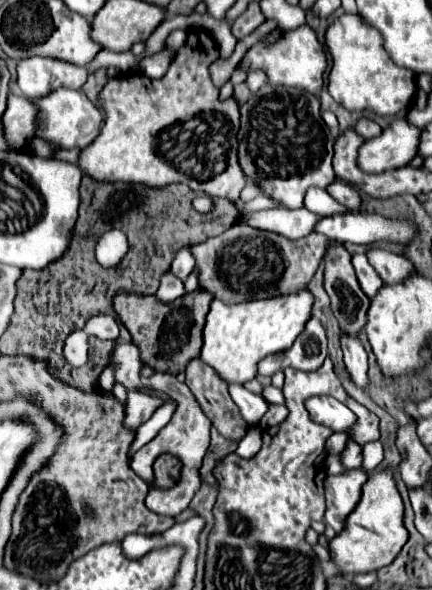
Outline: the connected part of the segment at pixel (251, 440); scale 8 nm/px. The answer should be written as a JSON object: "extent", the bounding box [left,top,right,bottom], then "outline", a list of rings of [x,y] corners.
{"extent":[236,429,262,459],"outline":[[[257,429],[248,430],[247,434],[238,443],[236,453],[244,459],[249,459],[256,455],[262,446],[262,434]]]}

